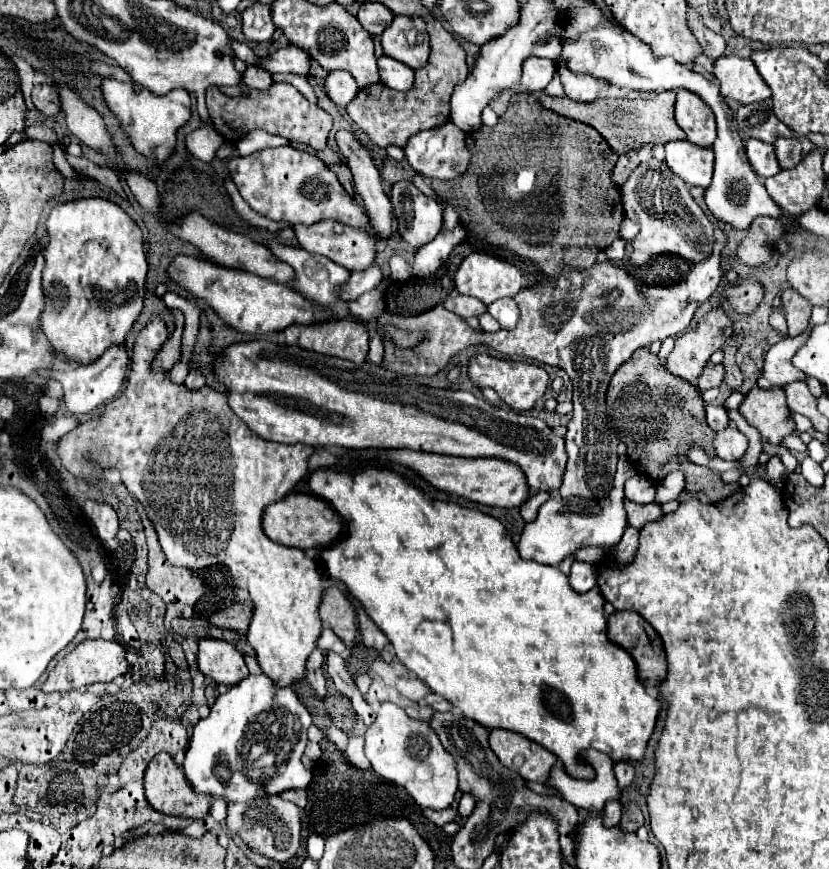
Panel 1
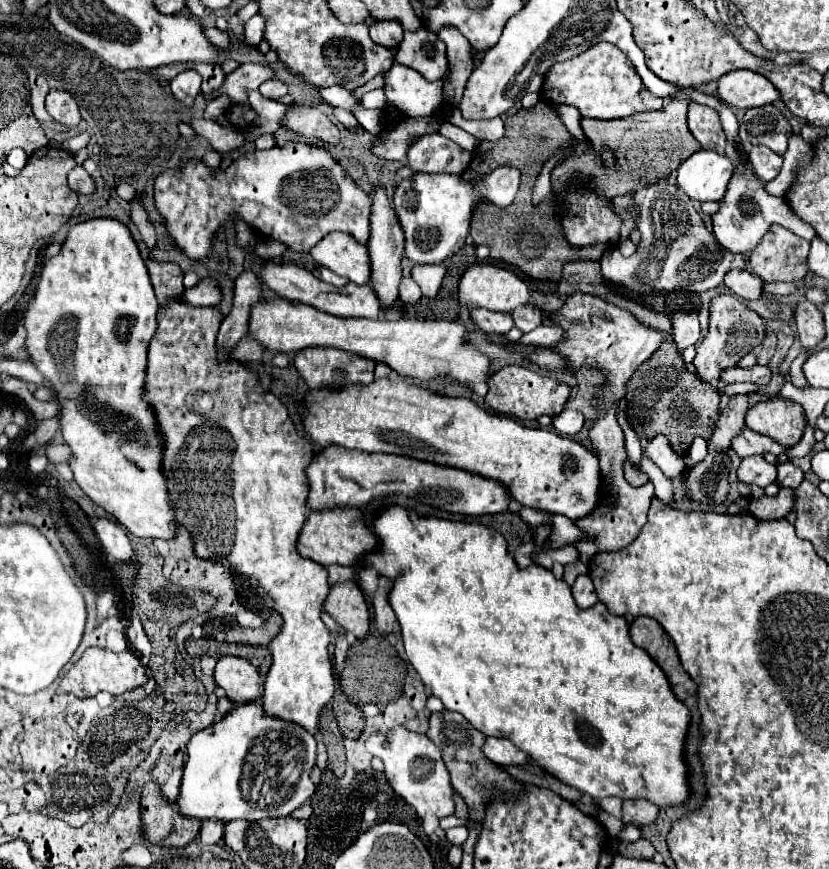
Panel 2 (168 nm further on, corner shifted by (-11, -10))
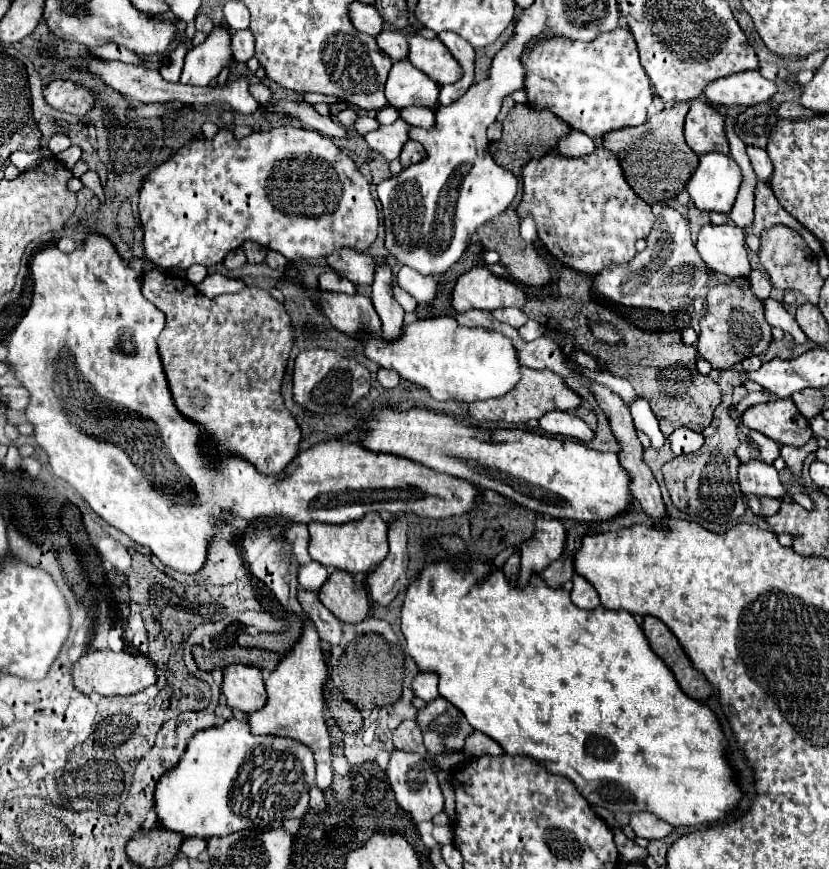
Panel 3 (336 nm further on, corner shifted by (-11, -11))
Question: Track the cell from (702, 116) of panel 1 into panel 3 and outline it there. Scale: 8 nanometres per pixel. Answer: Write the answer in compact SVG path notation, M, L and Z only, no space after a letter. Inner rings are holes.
M695 99L691 103L691 109L687 113L685 139L697 155L703 155L709 151L729 155L729 143L725 137L723 115L699 99Z

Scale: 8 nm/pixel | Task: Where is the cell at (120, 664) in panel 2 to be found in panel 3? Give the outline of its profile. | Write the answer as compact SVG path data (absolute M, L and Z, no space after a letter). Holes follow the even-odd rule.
M87 651L71 665L71 675L75 687L85 693L97 695L133 695L157 681L157 667L149 657L131 655L131 653L115 653L115 651Z

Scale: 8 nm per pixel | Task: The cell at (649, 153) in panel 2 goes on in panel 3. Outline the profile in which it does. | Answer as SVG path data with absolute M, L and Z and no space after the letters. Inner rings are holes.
M677 103L671 109L663 109L649 117L643 125L633 129L617 129L613 133L605 133L603 137L603 147L607 147L621 161L621 169L629 181L629 187L635 189L635 193L649 205L665 203L675 197L697 169L699 157L683 137L687 111L689 103Z

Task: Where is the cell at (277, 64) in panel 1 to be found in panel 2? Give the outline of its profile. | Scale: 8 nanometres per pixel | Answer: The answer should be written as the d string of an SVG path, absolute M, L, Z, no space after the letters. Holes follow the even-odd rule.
M241 64L231 74L225 76L225 82L213 96L229 96L231 104L247 104L247 92L257 90L265 80L273 78L273 70L261 64Z

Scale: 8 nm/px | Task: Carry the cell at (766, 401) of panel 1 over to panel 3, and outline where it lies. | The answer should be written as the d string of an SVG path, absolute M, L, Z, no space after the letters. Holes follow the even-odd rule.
M791 399L753 405L741 415L741 423L781 445L801 447L813 437L807 419L797 411Z

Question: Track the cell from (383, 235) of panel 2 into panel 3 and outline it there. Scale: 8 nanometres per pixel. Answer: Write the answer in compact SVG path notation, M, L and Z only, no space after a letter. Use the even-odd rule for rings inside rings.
M379 263L375 269L375 281L373 281L373 305L377 315L383 323L383 337L391 339L397 337L403 329L403 315L405 311L397 305L397 299L393 297L393 273L387 263Z

